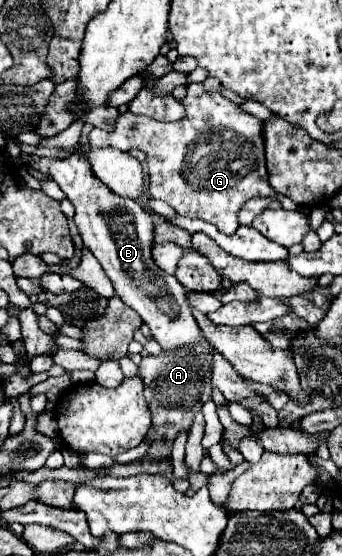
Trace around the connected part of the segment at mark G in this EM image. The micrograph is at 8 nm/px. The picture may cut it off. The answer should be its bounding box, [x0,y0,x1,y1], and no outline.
[88,84,274,234]

